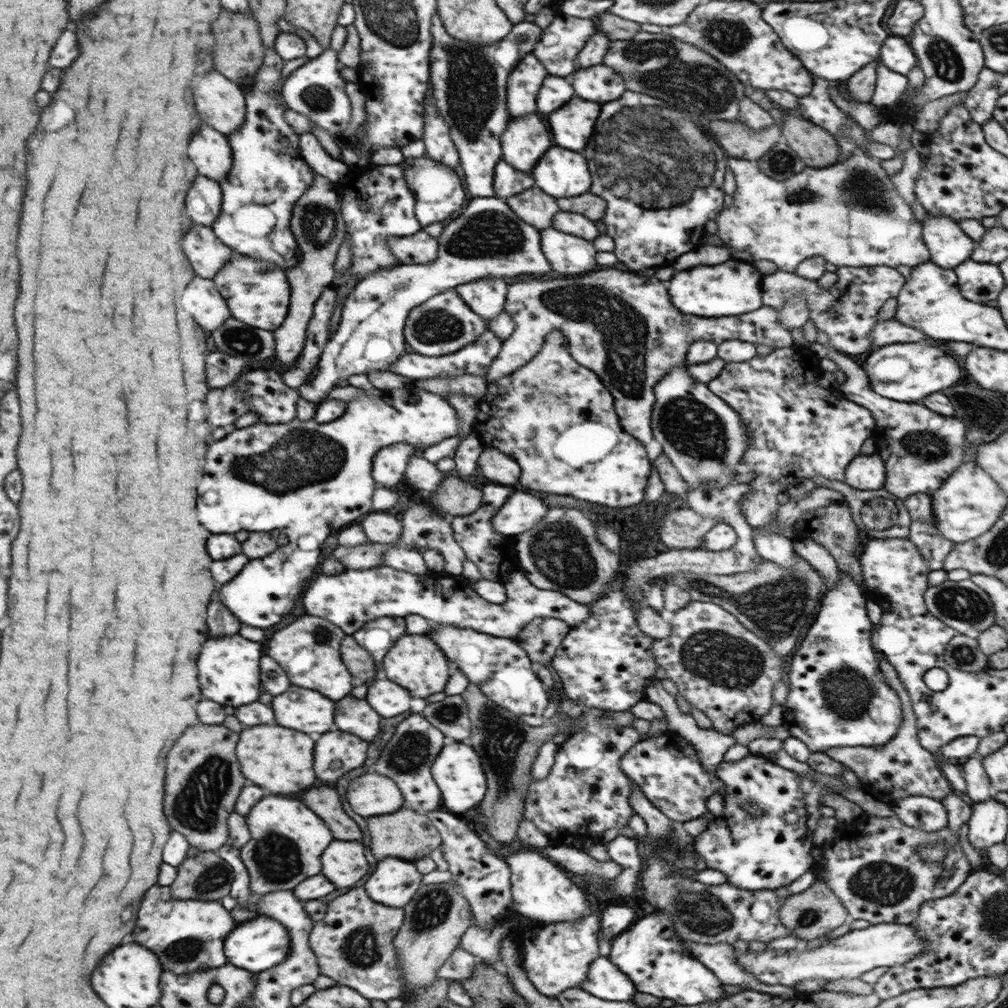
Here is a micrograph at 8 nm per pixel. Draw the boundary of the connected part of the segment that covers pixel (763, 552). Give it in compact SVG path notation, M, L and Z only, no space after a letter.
M753 527L752 536L755 549L762 559L775 562L785 569L795 563L796 552L791 539L762 527Z

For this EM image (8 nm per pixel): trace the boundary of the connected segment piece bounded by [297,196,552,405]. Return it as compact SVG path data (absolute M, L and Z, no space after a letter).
M472 197L464 212L445 226L437 239L439 242L438 258L434 262L430 264L405 263L385 268L384 271L369 274L356 284L350 295L344 300L337 331L323 349L315 370L316 376L297 389L300 397L318 405L322 402L322 398L336 387L336 384L345 384L348 376L368 374L373 371L388 371L390 365L402 359L409 351L403 331L408 313L415 306L426 302L440 292L480 279L502 278L510 282L526 274L544 276L552 272L552 267L541 249L540 231L522 220L506 204L505 200L498 197Z

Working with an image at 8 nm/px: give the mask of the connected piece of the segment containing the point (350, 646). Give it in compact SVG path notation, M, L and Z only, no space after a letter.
M353 635L344 637L340 645L340 652L342 652L342 660L344 660L346 668L350 670L350 674L354 676L354 680L358 680L360 684L374 680L377 672L373 656L354 640Z

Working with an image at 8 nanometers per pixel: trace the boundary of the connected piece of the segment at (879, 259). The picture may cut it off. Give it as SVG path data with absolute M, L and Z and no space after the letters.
M856 151L846 160L824 168L805 167L802 172L786 180L774 180L766 176L754 160L727 157L736 180L731 206L718 213L718 238L732 244L736 250L748 252L751 262L770 260L780 271L794 273L797 266L811 256L821 256L836 267L877 267L886 265L896 268L930 261L928 247L923 241L923 224L914 217L910 205L901 197L893 185L890 175L882 169L880 159Z

